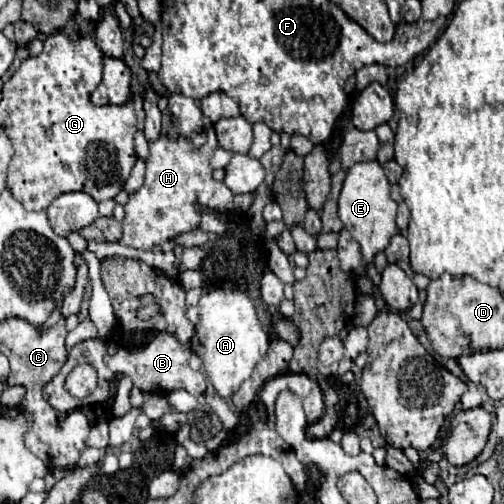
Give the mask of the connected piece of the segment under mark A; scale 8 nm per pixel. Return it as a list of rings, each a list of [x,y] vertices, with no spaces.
[[[212,288],[204,292],[198,302],[198,312],[200,322],[196,324],[196,334],[190,340],[190,348],[202,358],[204,370],[214,390],[222,398],[228,398],[264,358],[270,344],[270,334],[262,328],[252,300],[240,290],[228,292],[222,288]]]

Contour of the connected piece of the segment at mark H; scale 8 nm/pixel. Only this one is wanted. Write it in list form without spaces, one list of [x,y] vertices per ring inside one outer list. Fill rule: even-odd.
[[[208,128],[208,140],[200,150],[192,150],[192,144],[186,138],[170,140],[160,136],[156,142],[150,142],[150,158],[146,160],[144,184],[138,192],[130,194],[126,202],[124,232],[120,244],[132,246],[138,250],[158,250],[160,242],[170,240],[178,234],[198,228],[200,214],[204,210],[228,212],[232,210],[232,192],[224,182],[212,178],[210,158],[218,148],[218,140],[212,128]]]

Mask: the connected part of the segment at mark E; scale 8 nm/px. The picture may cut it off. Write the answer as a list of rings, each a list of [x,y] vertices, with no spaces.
[[[376,160],[358,162],[348,168],[340,198],[338,198],[338,218],[352,238],[360,244],[364,262],[370,264],[374,254],[384,250],[390,238],[398,232],[396,228],[396,202],[390,198],[390,184],[386,180],[384,168]]]

